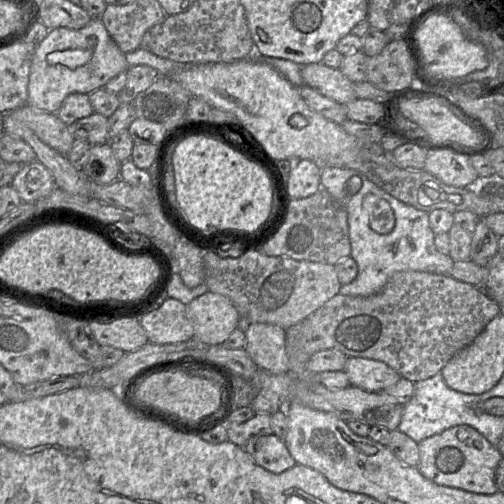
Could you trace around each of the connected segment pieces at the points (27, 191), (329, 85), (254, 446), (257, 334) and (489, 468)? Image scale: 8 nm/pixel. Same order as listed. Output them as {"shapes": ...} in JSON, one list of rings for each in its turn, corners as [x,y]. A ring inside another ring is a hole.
{"shapes":[[[[37,160],[25,164],[11,185],[25,203],[36,203],[56,188],[51,172]]],[[[322,61],[301,65],[301,76],[305,85],[324,96],[340,103],[348,104],[356,99],[354,83],[339,68],[332,68]]],[[[274,434],[253,435],[243,448],[255,463],[275,474],[296,465],[284,441]]],[[[267,323],[242,326],[246,335],[244,349],[257,366],[272,374],[289,373],[285,330],[280,326]]],[[[457,425],[446,429],[440,434],[428,437],[418,443],[420,461],[418,470],[432,482],[478,494],[494,494],[498,491],[495,482],[496,470],[503,457],[497,447],[492,445],[476,429],[468,425]]]]}

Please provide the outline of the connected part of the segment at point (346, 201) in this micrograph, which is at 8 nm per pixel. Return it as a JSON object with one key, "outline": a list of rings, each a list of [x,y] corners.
{"outline":[[[321,166],[321,187],[330,196],[344,205],[347,211],[350,257],[358,266],[356,278],[348,284],[342,285],[339,293],[343,296],[370,296],[382,290],[388,279],[395,272],[419,271],[439,275],[450,275],[454,261],[449,255],[440,253],[434,244],[434,232],[429,224],[427,212],[409,206],[375,185],[361,172],[344,167]]]}

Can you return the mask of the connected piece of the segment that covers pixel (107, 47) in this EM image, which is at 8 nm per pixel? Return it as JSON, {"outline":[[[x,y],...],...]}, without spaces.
{"outline":[[[99,17],[92,18],[85,27],[78,30],[54,28],[48,31],[47,36],[32,53],[28,105],[57,113],[69,94],[91,94],[103,88],[114,76],[128,69],[125,53],[111,38]]]}

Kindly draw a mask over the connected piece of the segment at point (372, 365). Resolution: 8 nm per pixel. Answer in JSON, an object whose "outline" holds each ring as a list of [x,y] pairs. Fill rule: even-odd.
{"outline":[[[349,357],[344,372],[350,386],[368,392],[381,392],[402,378],[393,368],[378,360]]]}

